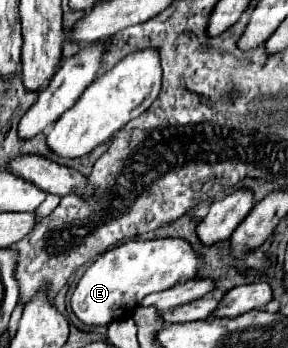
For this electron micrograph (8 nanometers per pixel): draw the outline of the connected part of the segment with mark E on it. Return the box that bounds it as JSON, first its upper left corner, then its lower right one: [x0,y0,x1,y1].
[71,238,213,326]

